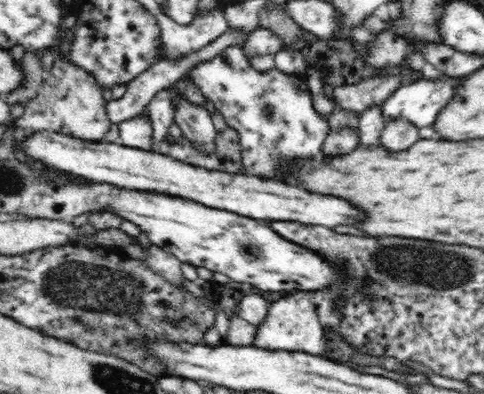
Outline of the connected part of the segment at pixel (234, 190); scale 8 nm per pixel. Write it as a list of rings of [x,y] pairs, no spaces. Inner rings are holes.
[[[44,130],[33,133],[20,145],[26,157],[41,161],[48,167],[56,167],[66,173],[74,173],[92,182],[107,183],[120,188],[136,191],[166,194],[196,201],[205,207],[216,207],[232,211],[252,219],[270,221],[298,221],[304,225],[352,225],[362,217],[354,205],[338,197],[326,197],[318,193],[308,193],[300,187],[292,187],[280,181],[264,181],[258,177],[248,177],[240,173],[220,173],[178,161],[157,150],[143,150],[124,144],[86,141],[74,136]]]

